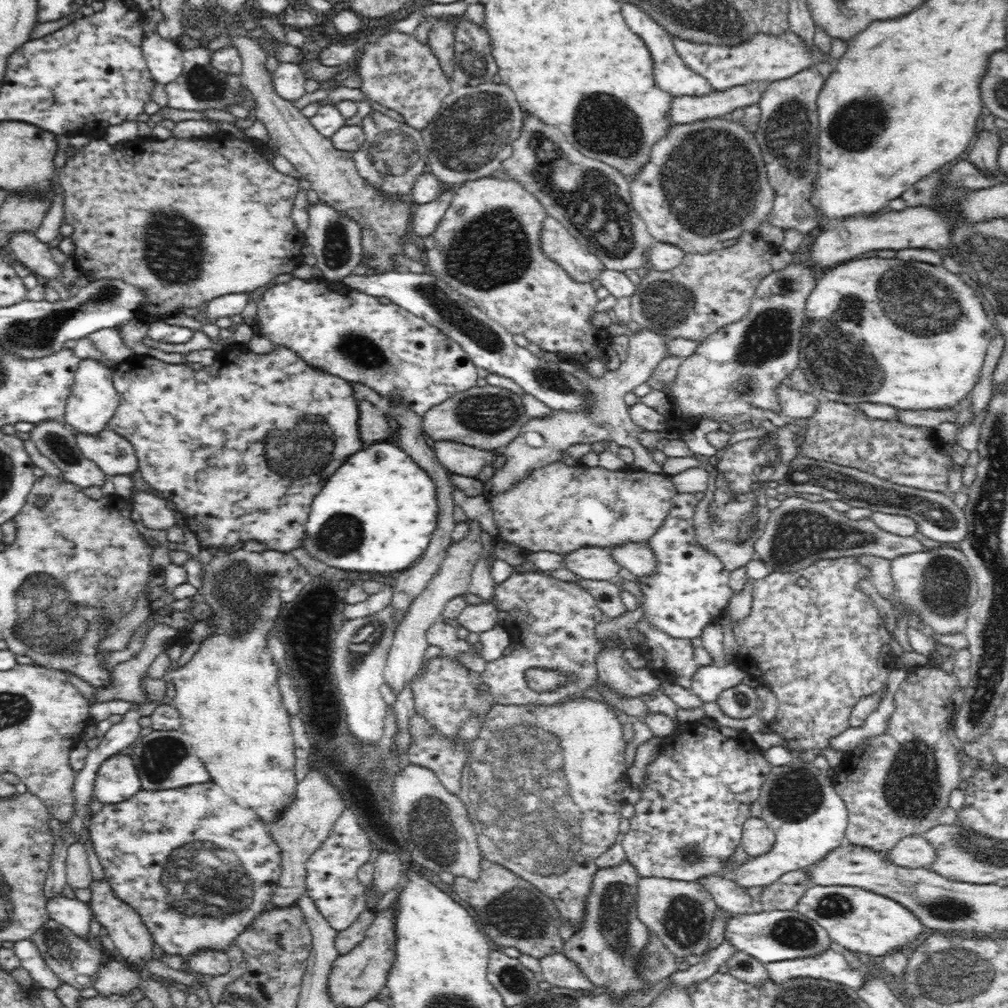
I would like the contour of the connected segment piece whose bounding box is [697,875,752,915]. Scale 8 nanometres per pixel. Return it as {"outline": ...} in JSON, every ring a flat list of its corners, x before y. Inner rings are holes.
{"outline":[[710,875,697,880,710,891,717,907,732,915,752,912,752,897,736,881,727,880,719,875]]}

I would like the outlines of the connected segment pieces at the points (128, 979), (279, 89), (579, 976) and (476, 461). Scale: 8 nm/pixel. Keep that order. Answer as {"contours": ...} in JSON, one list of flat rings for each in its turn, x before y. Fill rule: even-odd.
{"contours":[[[115,956,108,957,96,975,93,987,100,997,111,994,127,995,133,988,140,986,138,969,129,966]],[[280,63,272,75,274,91,286,101,296,101,307,93,305,90,307,75,299,63]],[[564,953,549,954,539,961,540,978,548,981,552,986,574,990,592,990,597,987]],[[448,440,435,442,434,452,451,474,470,476,470,478,475,477,484,466,492,466,498,458,493,451]]]}

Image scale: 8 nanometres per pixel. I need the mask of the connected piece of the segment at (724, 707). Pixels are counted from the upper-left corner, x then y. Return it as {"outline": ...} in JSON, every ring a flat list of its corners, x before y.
{"outline":[[741,683,724,690,717,703,722,712,730,718,750,718,759,710,757,700,755,690]]}

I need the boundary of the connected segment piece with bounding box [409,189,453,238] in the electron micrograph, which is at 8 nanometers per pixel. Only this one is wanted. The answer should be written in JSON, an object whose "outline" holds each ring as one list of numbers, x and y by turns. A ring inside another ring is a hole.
{"outline":[[450,189,445,190,427,204,420,204,414,212,409,228,414,231,416,238,422,238,433,234,442,220,446,210,452,202,453,192]]}

